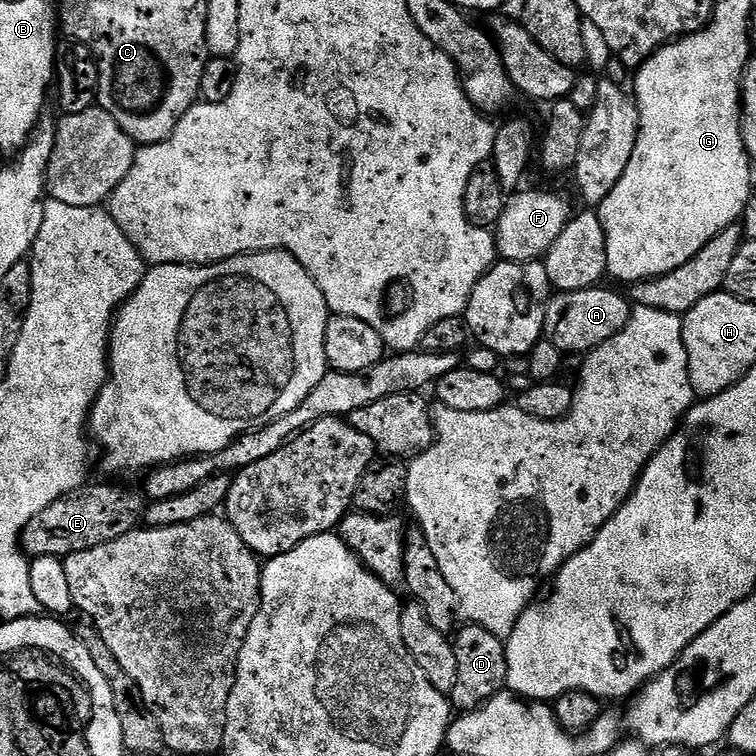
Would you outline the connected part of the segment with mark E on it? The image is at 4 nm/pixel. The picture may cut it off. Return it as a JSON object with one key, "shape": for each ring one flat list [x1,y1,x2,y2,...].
{"shape":[[89,482,78,491,58,498,58,502,50,502,38,518,31,520,24,528,22,547,32,558,63,558,82,550,94,550,94,546,102,546,102,542,114,542,114,538,122,538,122,534,130,534,141,527,146,516,146,496,140,492,119,488,116,484]]}

